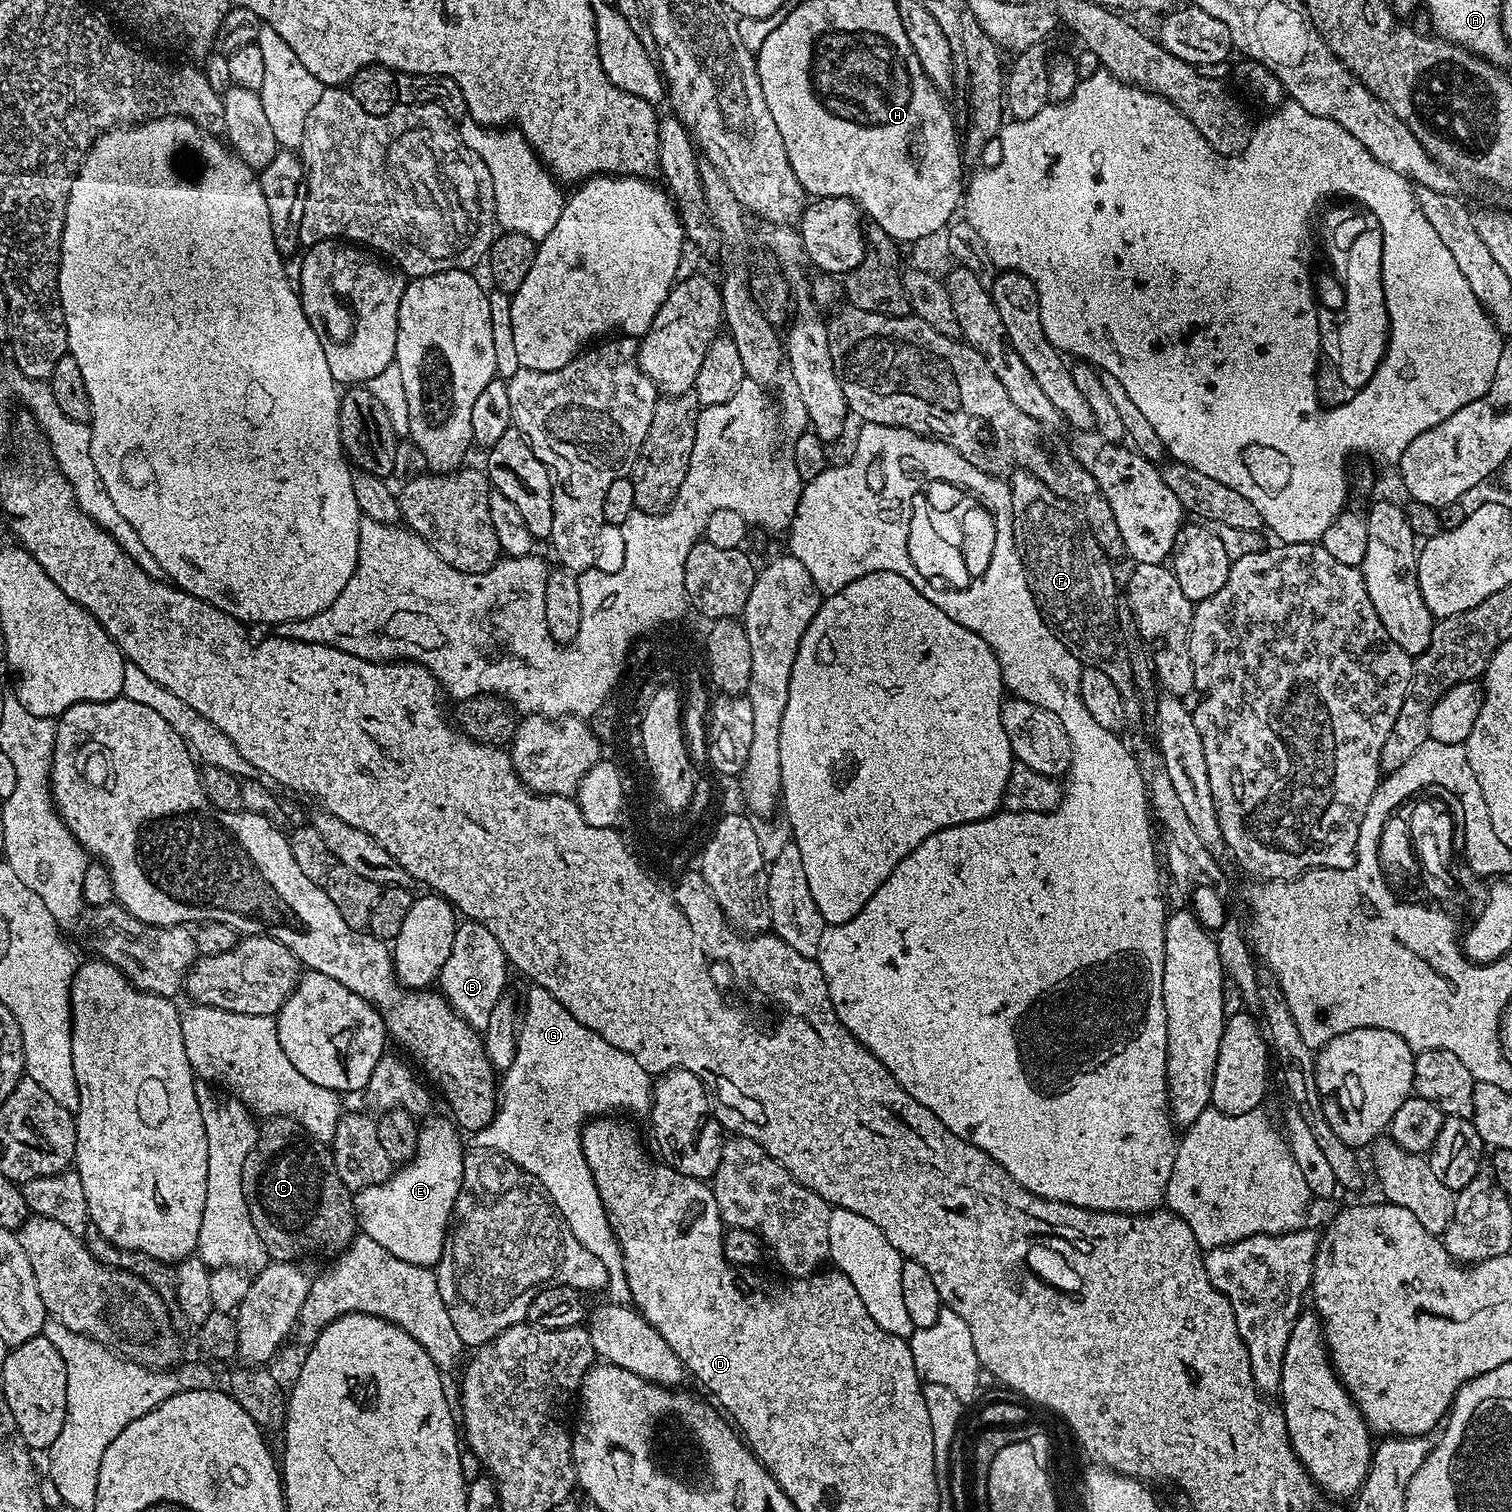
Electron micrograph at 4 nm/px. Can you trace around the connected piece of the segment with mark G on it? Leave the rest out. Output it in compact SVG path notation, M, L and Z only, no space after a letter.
M545 988L529 989L516 1030L514 1062L498 1084L498 1110L487 1126L475 1133L475 1147L513 1160L541 1184L566 1218L574 1238L606 1266L607 1301L629 1305L632 1294L620 1243L612 1232L598 1186L594 1186L580 1134L590 1118L620 1114L616 1112L647 1113L652 1107L654 1080L630 1054L582 1026L554 994Z

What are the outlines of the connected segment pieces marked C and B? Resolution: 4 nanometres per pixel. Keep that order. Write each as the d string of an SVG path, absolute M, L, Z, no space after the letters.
M269 1116L259 1125L256 1149L244 1159L242 1190L246 1194L250 1222L254 1222L254 1230L258 1238L262 1238L273 1261L296 1262L301 1259L299 1256L316 1252L319 1248L339 1254L358 1235L354 1196L342 1178L338 1178L331 1151L315 1140L297 1120L288 1116Z
M465 919L456 925L454 946L450 946L450 958L446 958L446 966L440 971L438 988L448 1005L471 1028L483 1030L490 1026L494 1006L506 995L508 972L510 965L502 946L498 946L498 938L477 920Z

